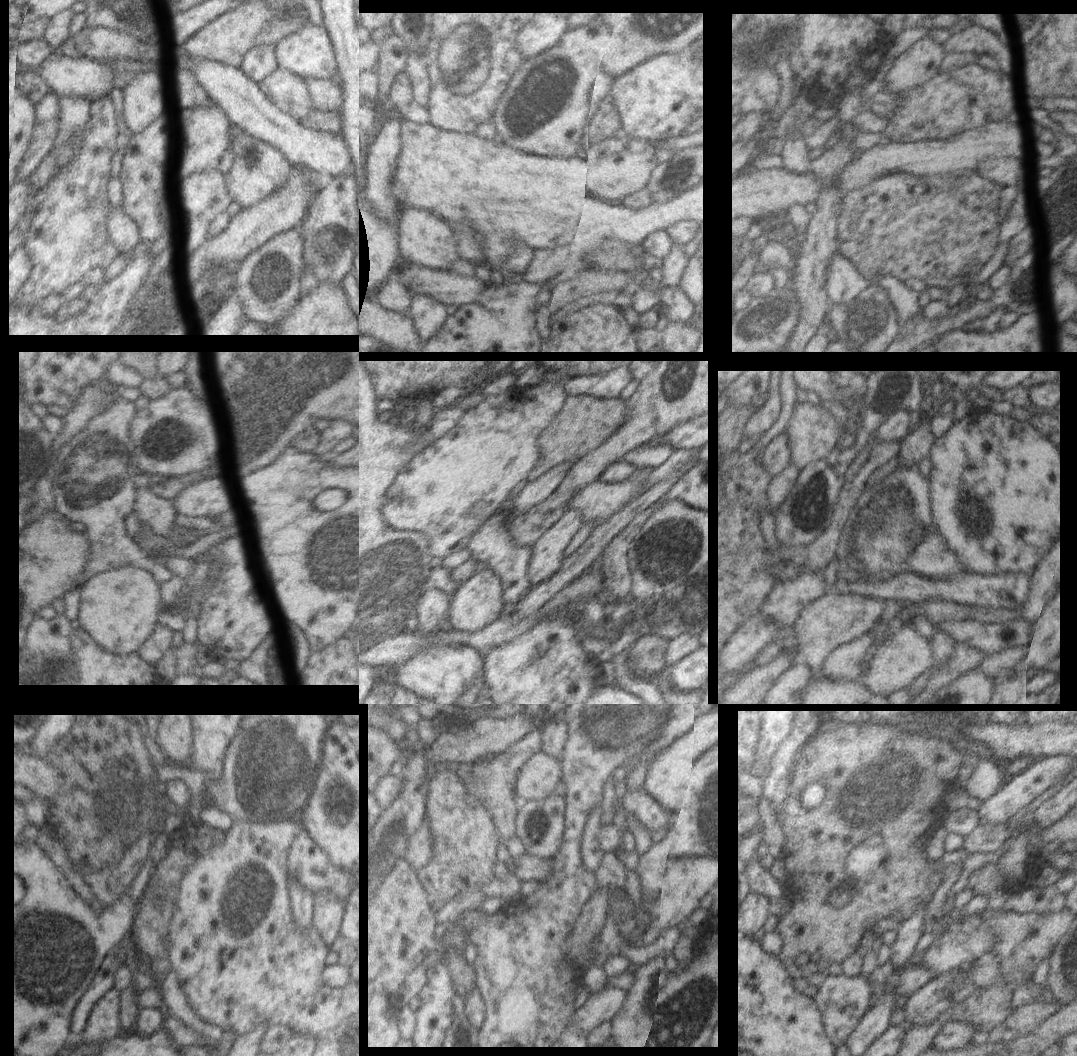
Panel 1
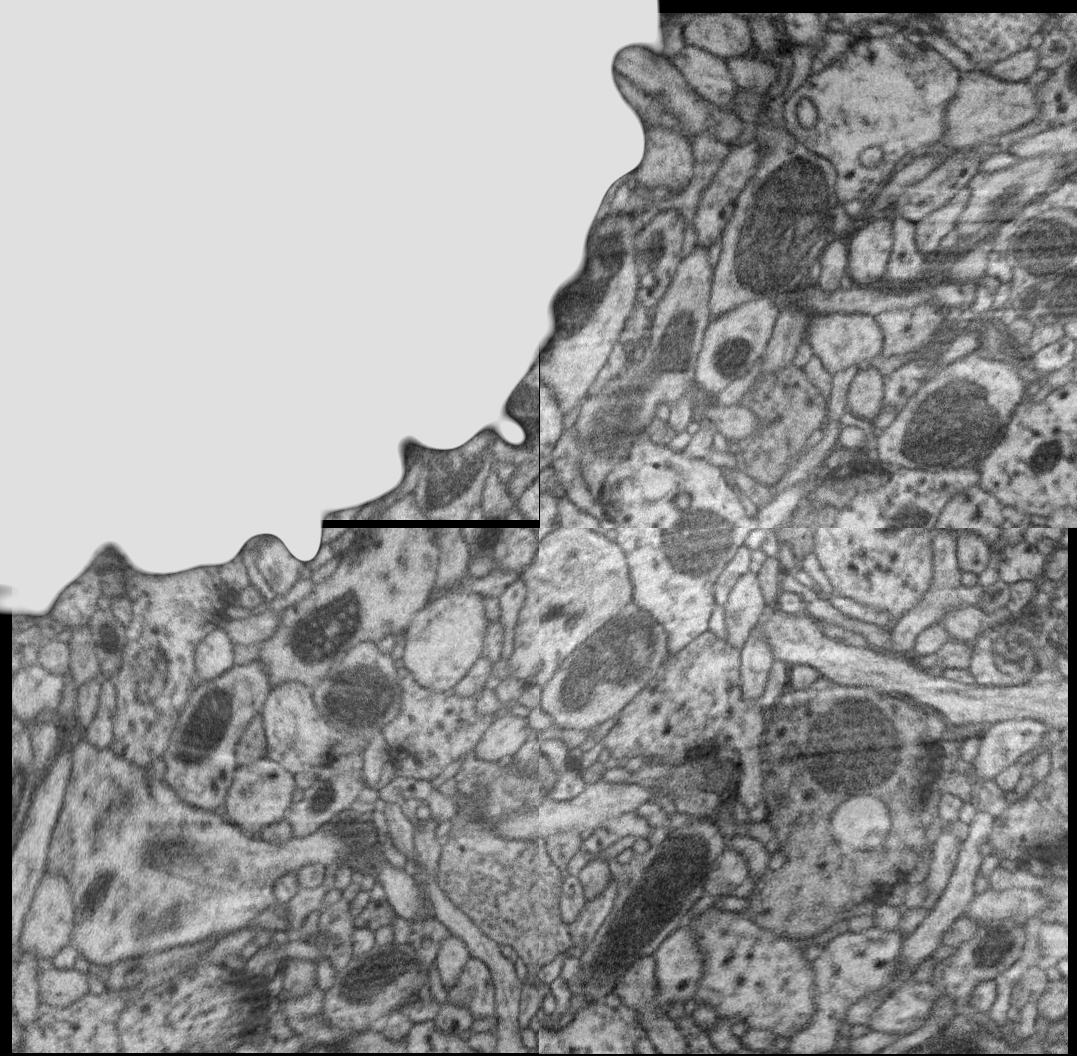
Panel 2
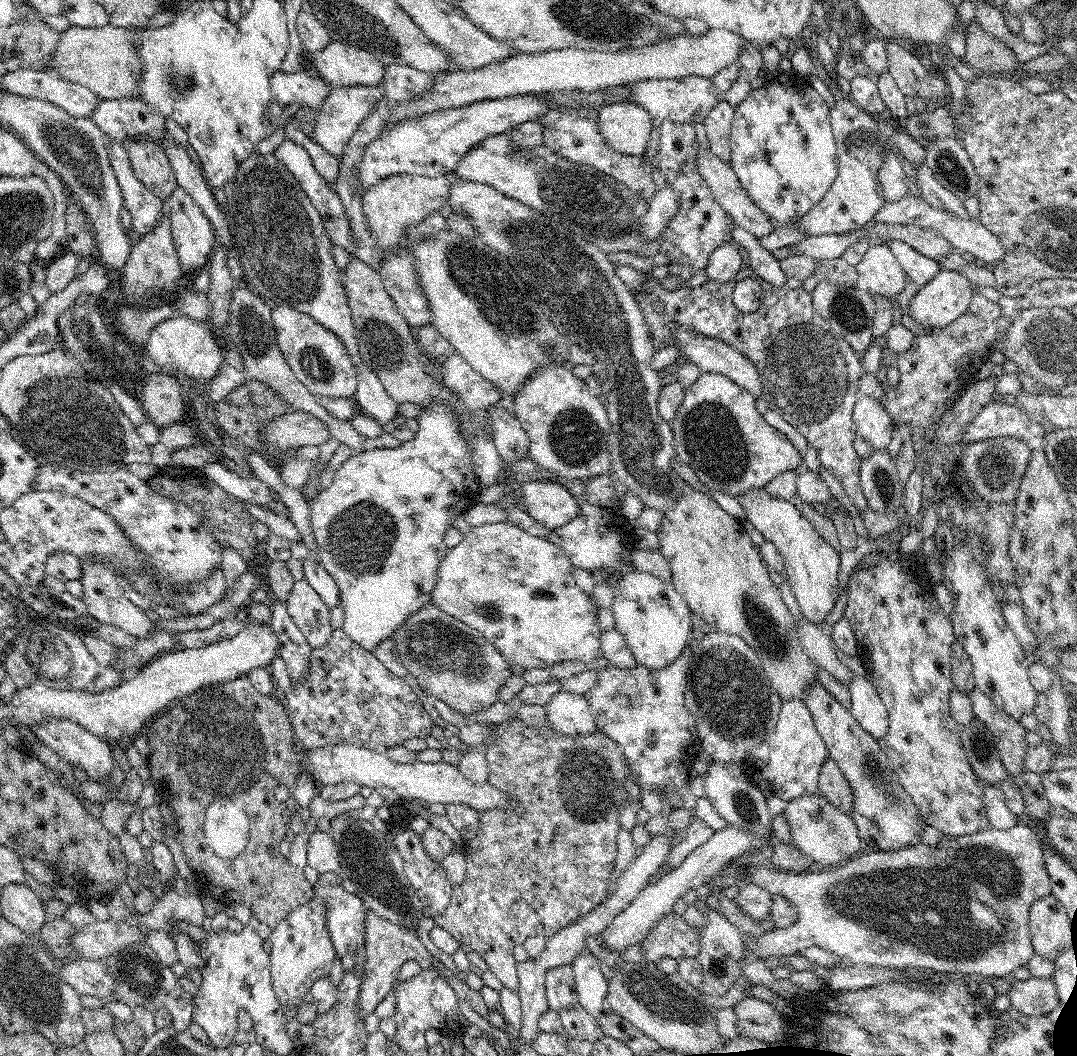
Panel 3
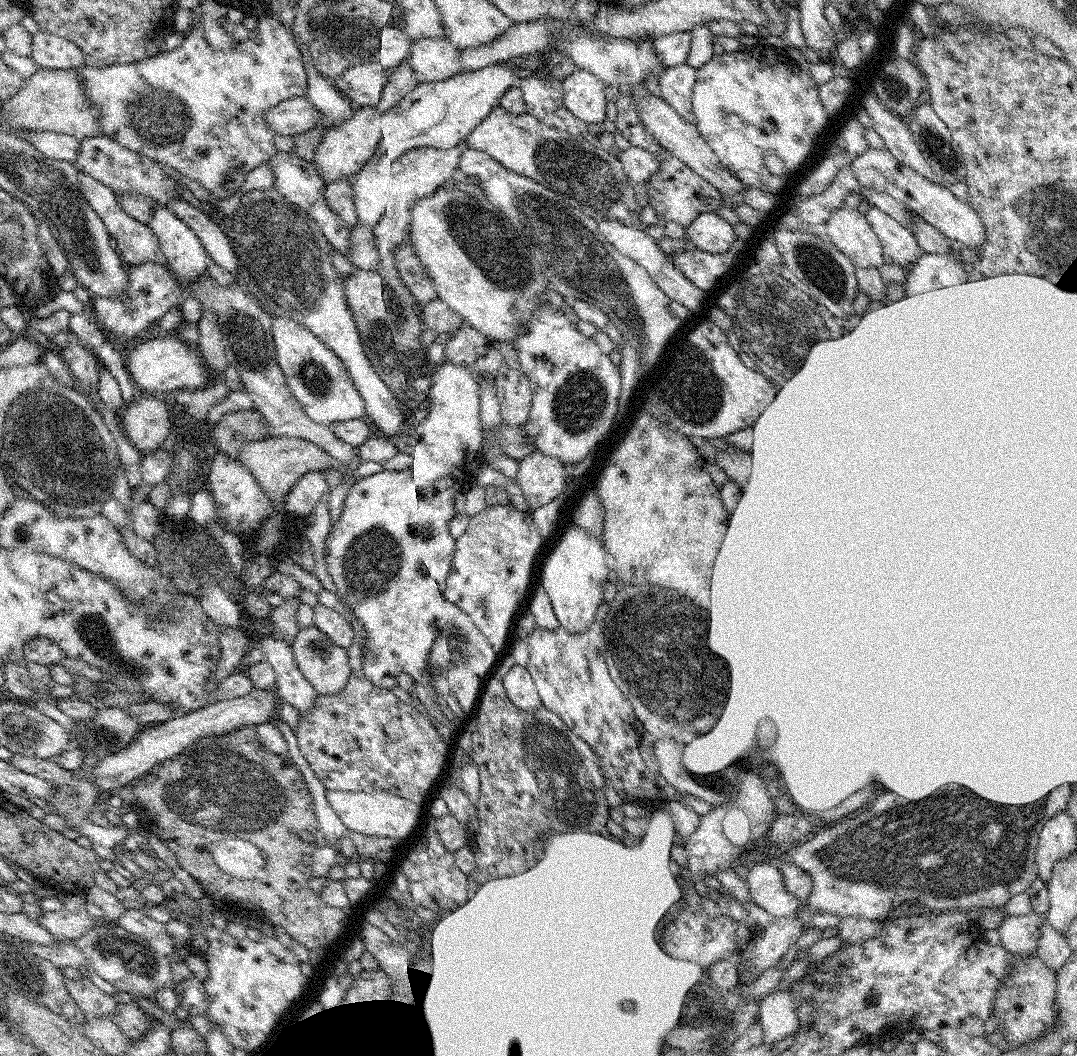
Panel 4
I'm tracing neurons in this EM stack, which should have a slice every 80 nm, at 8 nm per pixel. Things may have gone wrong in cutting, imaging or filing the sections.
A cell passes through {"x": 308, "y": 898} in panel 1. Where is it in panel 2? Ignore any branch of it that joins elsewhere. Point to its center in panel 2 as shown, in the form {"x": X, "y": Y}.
{"x": 947, "y": 591}

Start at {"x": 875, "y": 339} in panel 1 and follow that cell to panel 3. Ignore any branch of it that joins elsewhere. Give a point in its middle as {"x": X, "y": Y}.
{"x": 560, "y": 987}

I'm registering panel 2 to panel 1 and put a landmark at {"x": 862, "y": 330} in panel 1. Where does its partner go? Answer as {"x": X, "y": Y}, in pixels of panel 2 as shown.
{"x": 465, "y": 1000}

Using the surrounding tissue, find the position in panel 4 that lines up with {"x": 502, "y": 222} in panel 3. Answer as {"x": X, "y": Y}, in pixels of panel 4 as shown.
{"x": 501, "y": 186}

